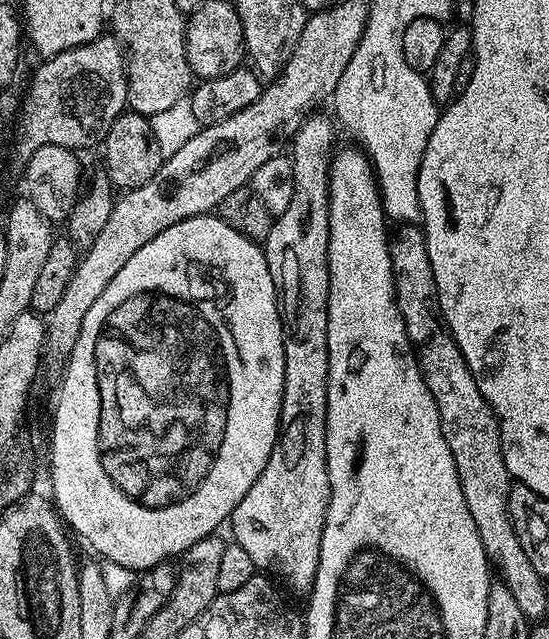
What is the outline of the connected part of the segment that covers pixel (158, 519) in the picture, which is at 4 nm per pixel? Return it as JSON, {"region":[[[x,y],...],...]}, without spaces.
{"region":[[[209,213],[190,217],[186,221],[178,221],[178,225],[170,225],[154,241],[146,241],[122,269],[118,269],[118,277],[102,289],[102,297],[90,305],[90,313],[82,321],[82,333],[78,333],[78,341],[74,345],[72,354],[66,360],[68,368],[64,371],[64,384],[60,387],[60,396],[56,399],[56,412],[52,415],[52,495],[54,506],[63,522],[67,524],[73,532],[77,531],[98,554],[101,560],[109,559],[112,563],[117,563],[120,567],[129,567],[132,573],[147,571],[149,567],[157,567],[159,563],[166,563],[175,560],[184,554],[184,551],[198,541],[202,541],[208,535],[215,535],[221,529],[220,526],[227,524],[231,520],[234,509],[246,493],[250,493],[250,485],[262,477],[262,469],[266,469],[266,461],[270,461],[270,453],[276,444],[276,438],[280,435],[280,406],[282,405],[282,393],[284,392],[284,330],[280,320],[280,306],[276,304],[276,290],[274,281],[270,277],[268,262],[264,256],[261,244],[253,243],[252,240],[242,237],[238,229],[230,229],[226,221],[222,221],[219,214]]]}

